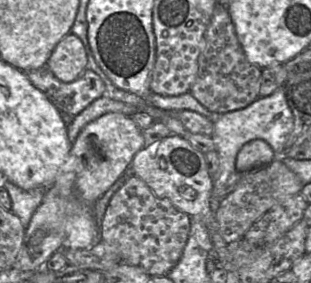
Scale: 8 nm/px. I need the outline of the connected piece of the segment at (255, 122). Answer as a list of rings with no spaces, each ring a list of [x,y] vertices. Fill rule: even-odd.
[[[284,87],[278,88],[271,95],[258,97],[247,107],[219,114],[214,123],[214,131],[211,136],[215,151],[219,156],[219,167],[211,177],[213,189],[211,195],[211,209],[215,213],[222,199],[218,197],[218,189],[223,187],[229,176],[236,171],[236,157],[240,149],[249,141],[261,139],[267,142],[276,157],[281,157],[286,151],[286,142],[294,128],[293,113],[287,103]]]

